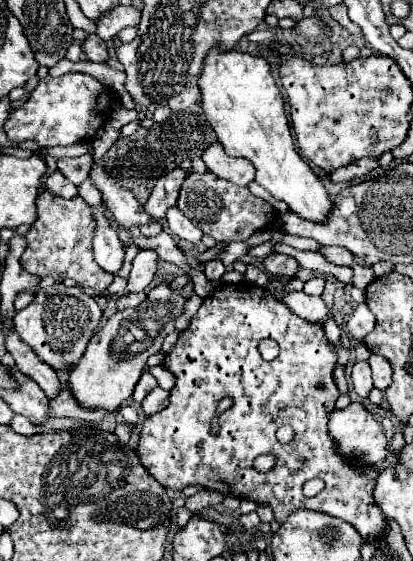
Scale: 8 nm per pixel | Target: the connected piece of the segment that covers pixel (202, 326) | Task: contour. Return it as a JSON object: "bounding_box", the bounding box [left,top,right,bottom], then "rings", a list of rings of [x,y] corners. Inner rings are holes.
{"bounding_box":[138,282,386,540],"rings":[[[248,282],[224,284],[216,288],[190,320],[190,326],[180,332],[176,346],[166,354],[164,368],[176,376],[176,384],[170,390],[170,404],[162,412],[156,412],[146,418],[142,436],[138,442],[138,452],[142,466],[166,488],[182,490],[188,484],[198,484],[208,490],[216,490],[224,496],[238,496],[252,500],[256,504],[272,506],[274,518],[282,524],[292,512],[306,508],[318,510],[340,520],[350,522],[364,540],[372,540],[382,534],[386,518],[382,510],[372,502],[372,490],[376,486],[378,472],[374,470],[352,470],[344,466],[336,444],[328,434],[328,416],[334,410],[338,400],[338,388],[332,380],[336,368],[336,354],[324,338],[322,326],[312,326],[298,318],[288,306],[276,300],[268,290],[258,288]],[[262,338],[272,338],[280,344],[280,356],[272,362],[264,362],[258,352],[258,342]],[[230,396],[234,406],[220,414],[220,434],[210,434],[210,422],[216,416],[218,402]],[[282,424],[294,428],[294,440],[290,444],[280,444],[276,440],[276,430]],[[260,454],[274,454],[278,458],[276,466],[260,474],[254,470],[252,462]],[[310,478],[322,478],[326,488],[314,496],[306,498],[302,494],[302,484]]]}

